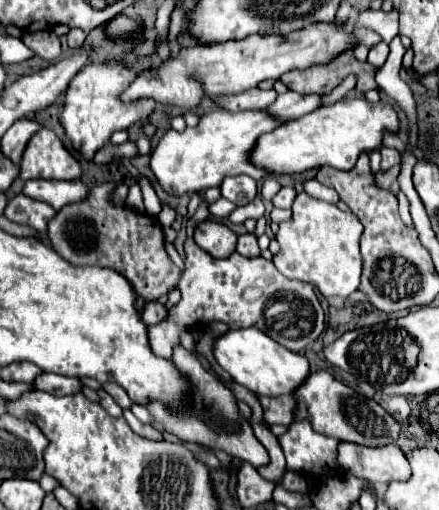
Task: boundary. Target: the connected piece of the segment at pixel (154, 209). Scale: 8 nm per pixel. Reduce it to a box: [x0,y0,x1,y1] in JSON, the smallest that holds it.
[137,176,162,217]

